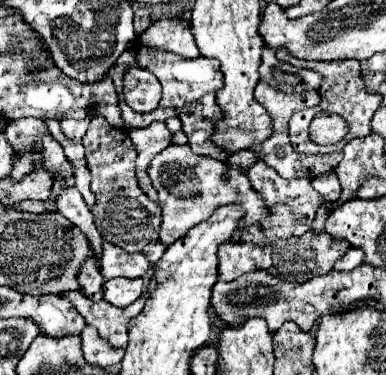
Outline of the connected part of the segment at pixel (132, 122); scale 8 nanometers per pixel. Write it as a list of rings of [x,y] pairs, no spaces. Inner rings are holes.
[[[142,47],[142,53],[138,57],[138,61],[142,63],[142,69],[148,69],[152,71],[158,81],[162,83],[162,99],[160,99],[160,107],[152,113],[134,113],[126,103],[124,103],[124,97],[122,97],[122,73],[124,73],[124,65],[116,65],[112,67],[112,71],[108,71],[108,77],[114,81],[116,89],[118,89],[118,95],[120,95],[120,109],[122,109],[122,119],[124,119],[124,125],[128,129],[142,129],[142,127],[148,127],[152,121],[164,121],[168,119],[170,115],[178,115],[180,109],[188,103],[188,99],[196,101],[200,99],[202,95],[206,93],[214,93],[222,87],[222,71],[218,69],[218,61],[216,59],[208,59],[208,57],[198,57],[198,59],[184,59],[184,57],[178,57],[174,53],[168,53],[168,51],[162,51],[162,49],[148,49],[148,47]]]

